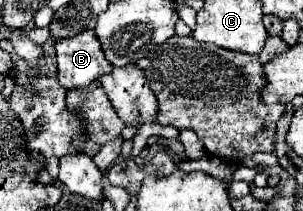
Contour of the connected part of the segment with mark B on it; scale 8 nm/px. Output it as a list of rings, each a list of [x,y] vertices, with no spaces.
[[[84,30],[76,38],[64,38],[56,42],[54,48],[58,60],[58,80],[66,90],[88,86],[100,76],[112,72],[94,30]]]

